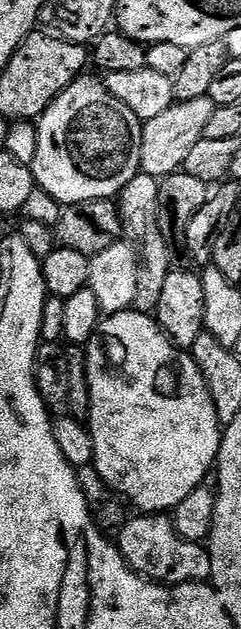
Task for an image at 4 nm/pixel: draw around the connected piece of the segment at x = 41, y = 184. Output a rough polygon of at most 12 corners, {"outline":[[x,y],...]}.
{"outline":[[82,74],[36,121],[38,189],[110,200],[141,172],[143,121]]}

